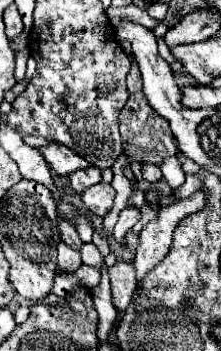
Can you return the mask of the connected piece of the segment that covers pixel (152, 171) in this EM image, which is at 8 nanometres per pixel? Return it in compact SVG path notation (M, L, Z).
M144 163L144 165L142 165L142 177L144 177L146 181L150 181L150 183L156 183L156 181L162 179L162 171L160 171L158 165Z

